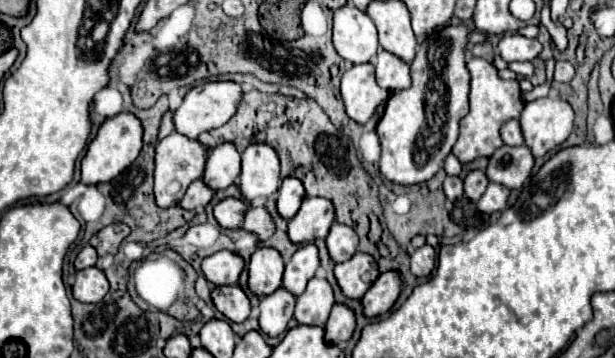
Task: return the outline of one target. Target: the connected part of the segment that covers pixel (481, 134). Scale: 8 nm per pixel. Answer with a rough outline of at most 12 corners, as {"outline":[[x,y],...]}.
{"outline":[[470,58],[470,112],[452,154],[462,164],[504,144],[524,108],[518,80]]}

